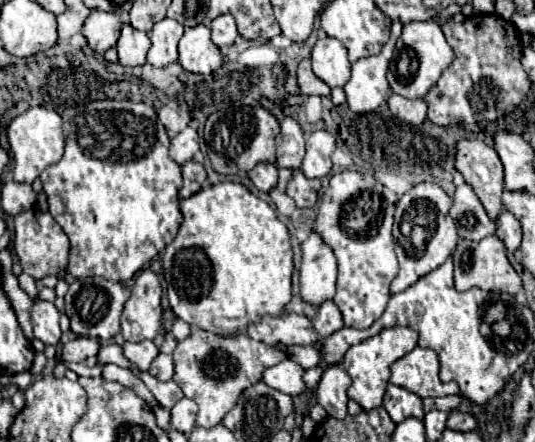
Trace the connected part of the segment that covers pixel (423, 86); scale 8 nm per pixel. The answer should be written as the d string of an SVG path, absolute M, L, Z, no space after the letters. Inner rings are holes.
M433 20L427 22L409 22L403 26L403 32L395 44L393 58L389 62L389 88L395 94L401 94L403 98L415 100L415 98L425 98L425 94L437 84L439 76L443 74L445 68L451 66L455 60L453 48L447 44L445 34L441 32L441 26Z

